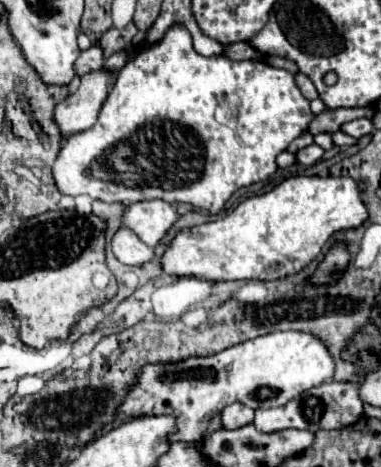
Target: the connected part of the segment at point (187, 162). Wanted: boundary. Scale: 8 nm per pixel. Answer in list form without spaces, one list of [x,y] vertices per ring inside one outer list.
[[[175,23],[173,27],[169,27],[169,31],[165,31],[165,35],[157,43],[141,49],[117,73],[115,85],[111,89],[107,101],[101,107],[97,123],[91,129],[81,131],[81,133],[71,135],[71,137],[65,139],[61,151],[57,155],[57,161],[53,165],[53,175],[55,175],[59,191],[65,193],[65,195],[89,195],[89,197],[105,201],[105,203],[115,203],[115,201],[137,203],[137,201],[161,199],[161,201],[167,201],[167,203],[189,203],[189,205],[207,209],[209,213],[219,213],[225,207],[225,203],[229,201],[229,197],[237,189],[249,187],[249,185],[259,183],[259,181],[265,181],[267,177],[271,177],[277,171],[277,155],[283,153],[293,139],[297,139],[299,135],[307,133],[309,119],[313,119],[313,113],[309,109],[309,101],[301,95],[299,87],[295,85],[295,77],[289,71],[271,67],[271,65],[267,65],[263,61],[253,61],[253,63],[229,61],[229,63],[221,63],[221,56],[203,57],[193,49],[189,31],[183,25]]]

